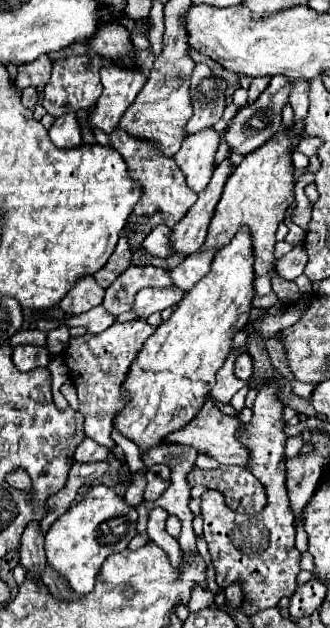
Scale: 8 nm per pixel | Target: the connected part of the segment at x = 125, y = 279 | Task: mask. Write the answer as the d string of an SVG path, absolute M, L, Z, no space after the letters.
M131 264L105 292L103 308L117 316L131 310L133 298L141 288L173 288L173 280L167 270L155 266Z

